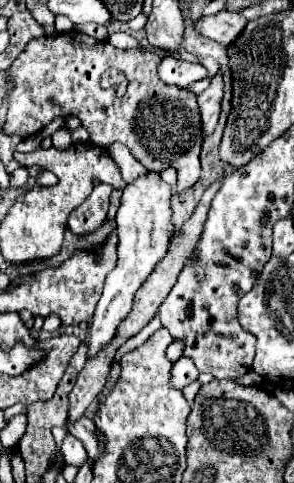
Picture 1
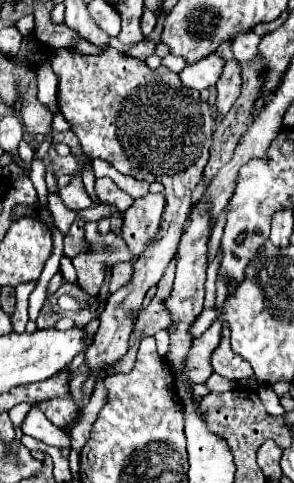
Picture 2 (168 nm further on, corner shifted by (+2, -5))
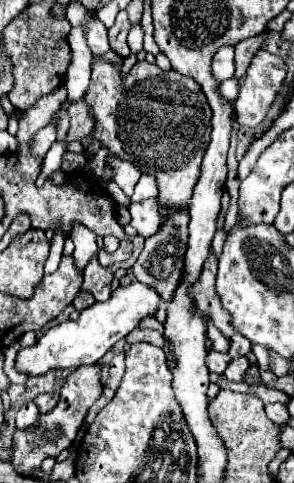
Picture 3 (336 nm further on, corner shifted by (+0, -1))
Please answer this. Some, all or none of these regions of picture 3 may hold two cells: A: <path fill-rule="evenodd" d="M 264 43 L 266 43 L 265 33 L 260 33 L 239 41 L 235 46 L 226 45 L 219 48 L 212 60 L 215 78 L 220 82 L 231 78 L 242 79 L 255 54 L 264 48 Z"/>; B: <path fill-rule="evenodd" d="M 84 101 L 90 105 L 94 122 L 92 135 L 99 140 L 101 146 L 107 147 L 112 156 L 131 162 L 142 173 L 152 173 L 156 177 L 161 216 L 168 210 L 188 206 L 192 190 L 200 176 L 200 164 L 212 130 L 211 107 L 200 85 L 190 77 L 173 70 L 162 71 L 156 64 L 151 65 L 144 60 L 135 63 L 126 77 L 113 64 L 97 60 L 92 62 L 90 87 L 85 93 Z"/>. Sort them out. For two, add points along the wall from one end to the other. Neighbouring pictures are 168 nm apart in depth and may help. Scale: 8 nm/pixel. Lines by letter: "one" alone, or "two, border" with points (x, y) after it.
A: two, border (234, 46), (234, 62), (234, 77)
B: one

